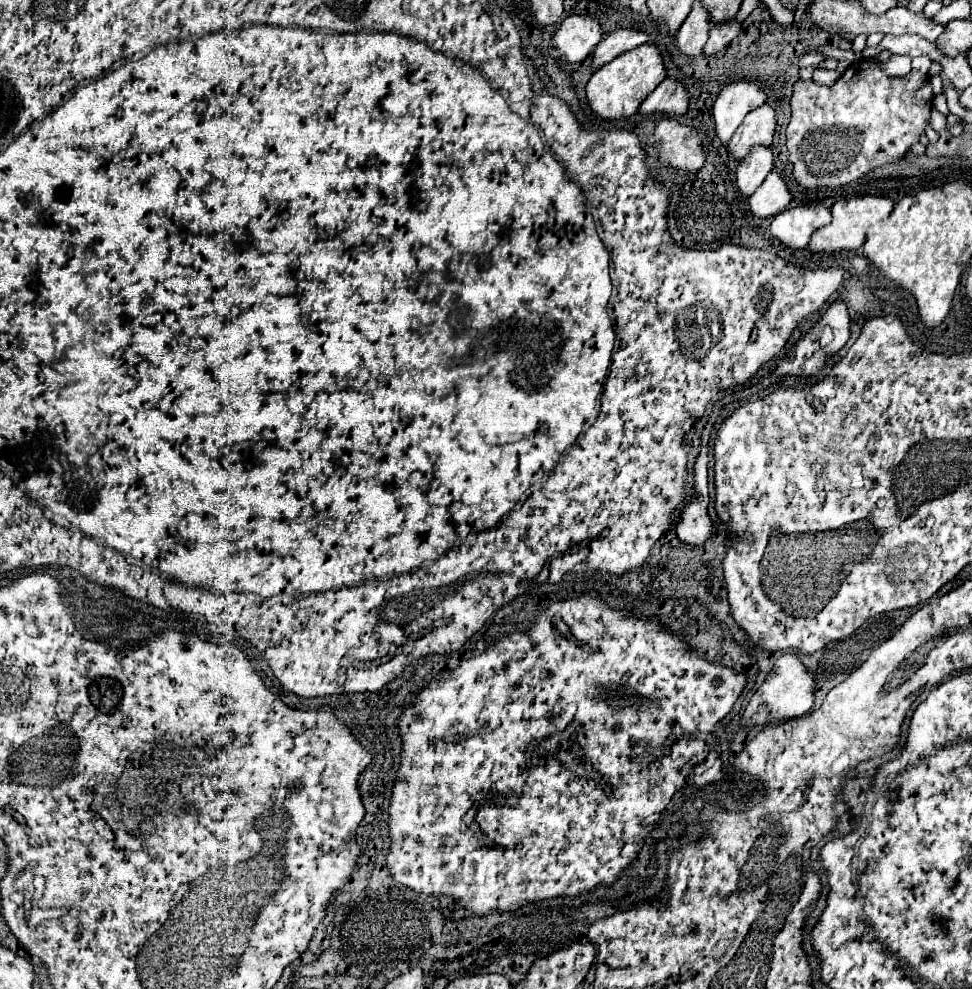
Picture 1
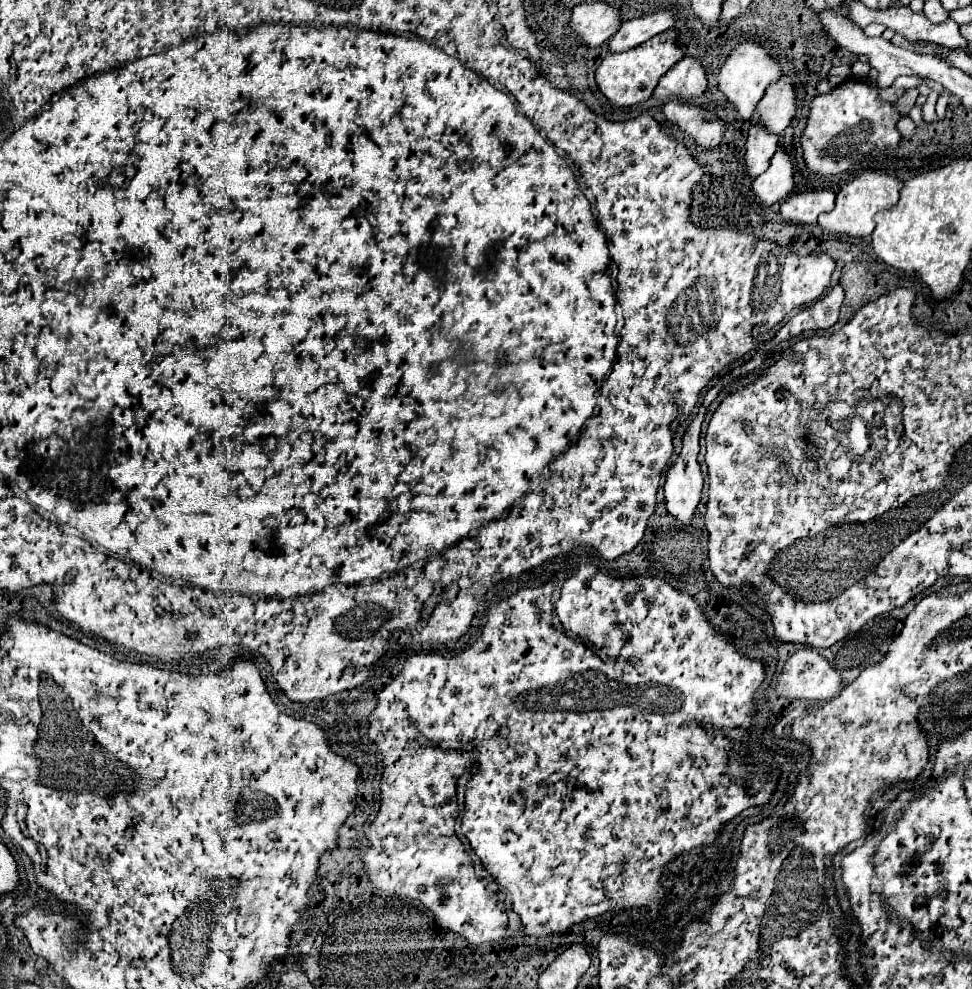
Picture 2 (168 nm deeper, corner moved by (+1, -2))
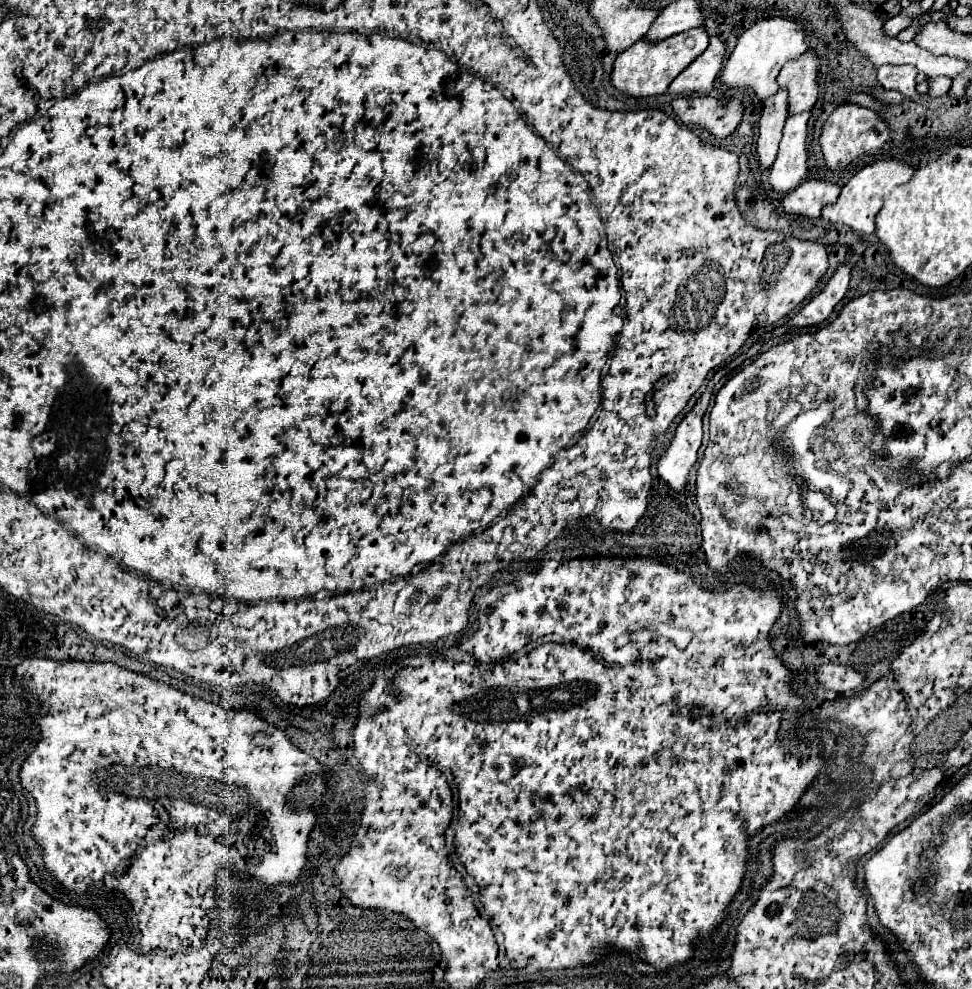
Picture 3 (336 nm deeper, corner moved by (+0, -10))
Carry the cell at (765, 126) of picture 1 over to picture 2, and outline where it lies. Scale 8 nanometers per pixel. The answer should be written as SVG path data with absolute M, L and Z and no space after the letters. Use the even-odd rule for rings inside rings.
M783 76L777 82L773 82L773 86L769 86L751 118L751 124L761 122L769 132L781 134L795 118L795 110L797 110L795 86L789 78Z

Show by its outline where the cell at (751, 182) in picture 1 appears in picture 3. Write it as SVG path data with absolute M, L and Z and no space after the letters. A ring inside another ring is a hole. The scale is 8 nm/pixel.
M778 90L770 102L766 102L760 122L758 122L758 142L756 142L756 154L764 168L770 168L776 160L778 142L782 138L782 128L786 122L786 92Z

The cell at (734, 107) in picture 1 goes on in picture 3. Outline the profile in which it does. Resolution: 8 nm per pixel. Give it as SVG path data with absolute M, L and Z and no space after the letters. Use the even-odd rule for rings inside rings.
M786 18L760 20L740 36L736 48L732 50L730 58L724 64L720 78L728 88L750 90L756 96L758 104L762 104L778 92L776 76L782 70L782 66L794 58L800 58L806 50L808 50L808 44L800 24Z

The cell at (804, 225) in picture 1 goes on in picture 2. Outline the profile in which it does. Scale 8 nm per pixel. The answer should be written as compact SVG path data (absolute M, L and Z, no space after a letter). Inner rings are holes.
M809 190L791 194L781 204L781 214L785 220L795 224L817 224L821 212L829 212L835 206L835 192L831 190Z

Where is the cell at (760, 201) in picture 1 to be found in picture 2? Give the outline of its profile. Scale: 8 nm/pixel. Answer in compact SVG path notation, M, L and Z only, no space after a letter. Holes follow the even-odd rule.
M779 144L775 156L771 158L771 166L753 180L753 190L763 204L783 202L795 186L793 176L793 158L791 154Z

